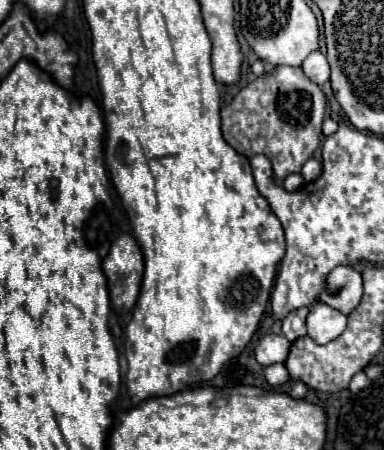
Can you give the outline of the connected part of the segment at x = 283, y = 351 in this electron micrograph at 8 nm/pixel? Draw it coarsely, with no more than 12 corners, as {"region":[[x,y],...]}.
{"region":[[265,335],[255,359],[265,367],[285,363],[291,343],[283,335]]}

